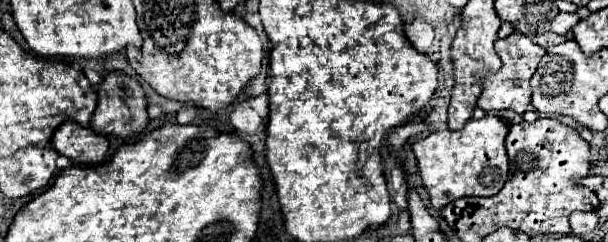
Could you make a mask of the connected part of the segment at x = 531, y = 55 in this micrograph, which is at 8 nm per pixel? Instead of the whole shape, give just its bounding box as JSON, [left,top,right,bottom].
[477,32,545,114]

